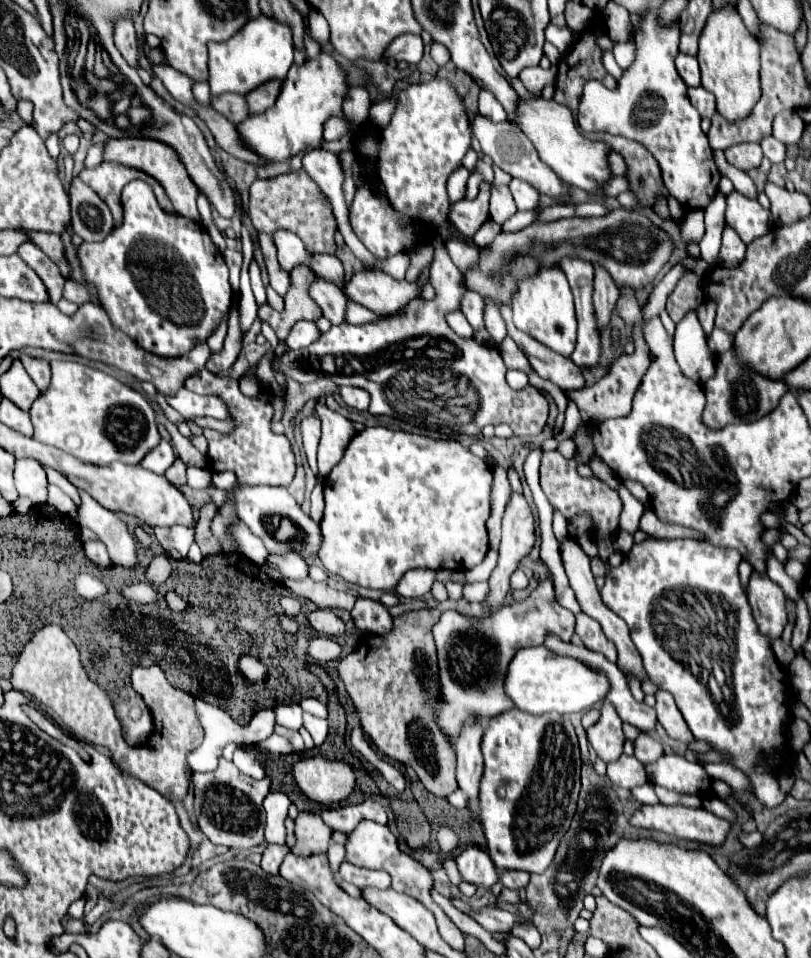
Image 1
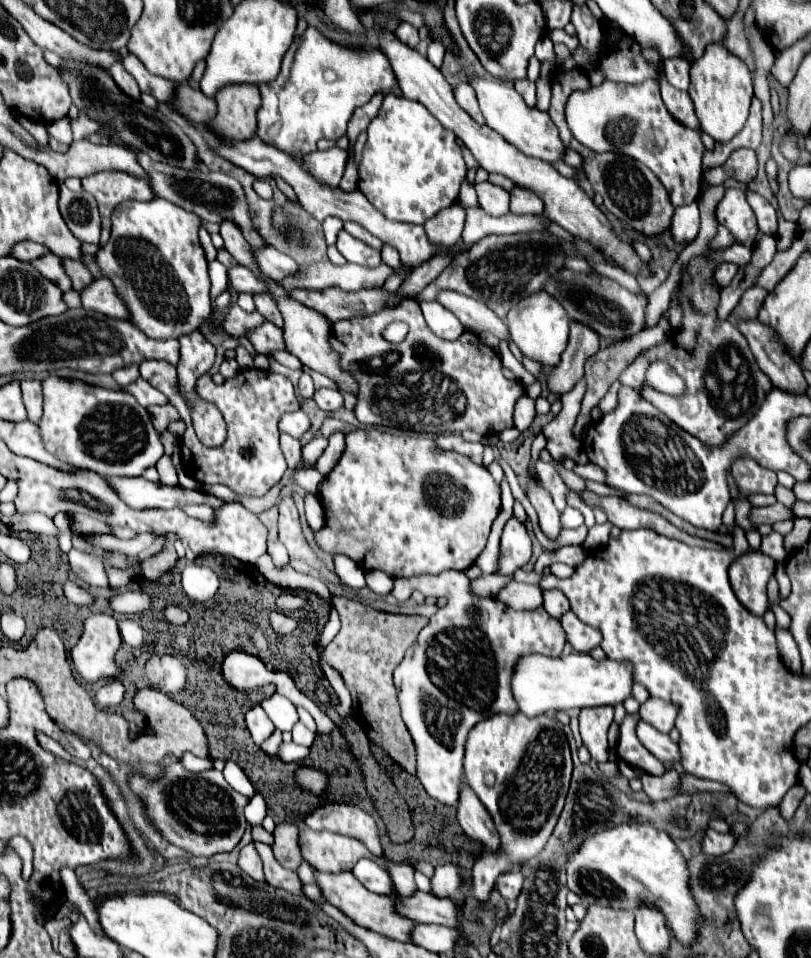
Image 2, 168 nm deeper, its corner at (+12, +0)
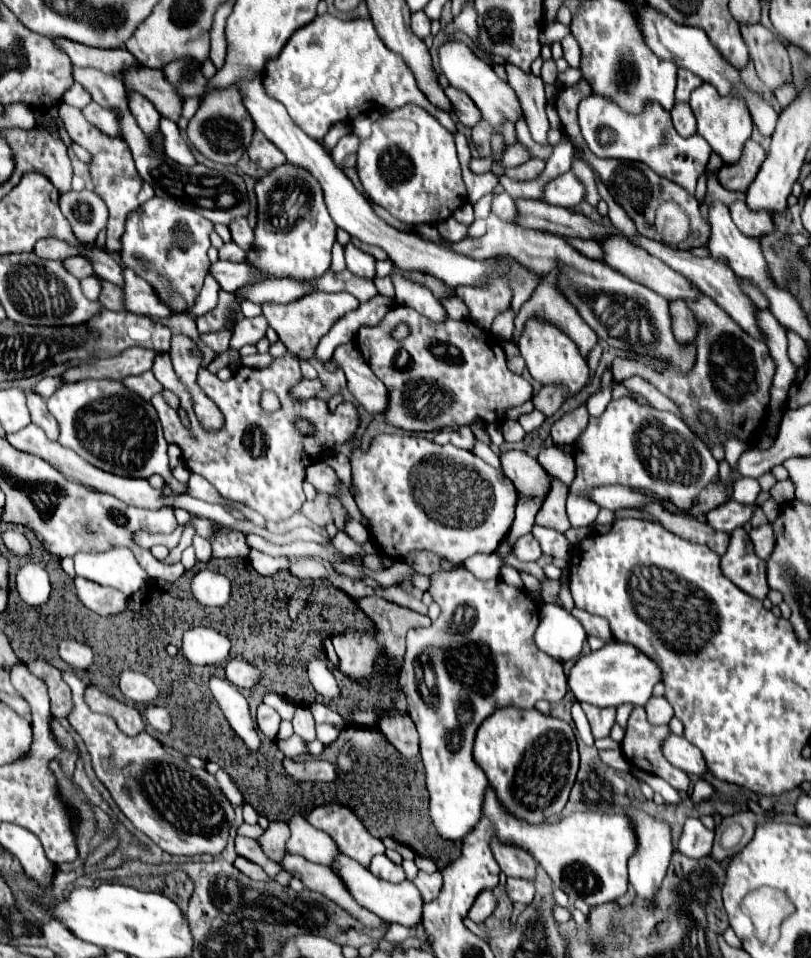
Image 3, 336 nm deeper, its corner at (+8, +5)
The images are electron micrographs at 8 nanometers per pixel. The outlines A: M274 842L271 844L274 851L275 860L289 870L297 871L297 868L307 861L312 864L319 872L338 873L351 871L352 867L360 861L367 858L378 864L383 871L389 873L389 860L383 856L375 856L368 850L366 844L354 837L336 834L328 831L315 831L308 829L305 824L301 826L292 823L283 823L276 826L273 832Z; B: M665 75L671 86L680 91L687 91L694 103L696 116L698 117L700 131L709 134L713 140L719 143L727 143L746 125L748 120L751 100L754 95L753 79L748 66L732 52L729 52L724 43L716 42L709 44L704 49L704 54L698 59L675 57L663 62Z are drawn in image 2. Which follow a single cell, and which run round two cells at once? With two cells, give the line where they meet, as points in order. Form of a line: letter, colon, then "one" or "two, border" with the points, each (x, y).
A: two, border (300, 826), (298, 829), (298, 844), (301, 848), (303, 860)
B: two, border (690, 59), (688, 75), (687, 91)

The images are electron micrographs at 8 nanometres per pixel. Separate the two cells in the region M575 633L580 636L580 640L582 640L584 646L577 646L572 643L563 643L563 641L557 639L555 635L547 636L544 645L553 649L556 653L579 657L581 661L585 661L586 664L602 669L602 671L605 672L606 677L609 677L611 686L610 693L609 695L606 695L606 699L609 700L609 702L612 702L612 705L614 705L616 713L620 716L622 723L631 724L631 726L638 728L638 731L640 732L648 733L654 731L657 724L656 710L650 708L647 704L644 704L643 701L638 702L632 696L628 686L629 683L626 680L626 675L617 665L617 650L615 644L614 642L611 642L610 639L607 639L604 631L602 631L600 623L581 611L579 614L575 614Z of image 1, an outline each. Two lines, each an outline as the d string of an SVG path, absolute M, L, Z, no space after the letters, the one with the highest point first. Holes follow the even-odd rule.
M582 611L575 614L575 633L580 636L585 648L603 654L610 662L617 663L615 644L607 639L597 620L593 620Z
M555 635L547 636L544 645L553 649L556 653L579 657L586 664L602 669L606 677L609 677L611 686L610 693L606 695L606 699L612 702L622 723L631 724L631 726L638 728L640 732L648 733L655 730L657 724L656 710L644 704L643 701L638 702L635 700L629 690L626 675L617 663L610 662L603 654L588 650L585 646L563 643Z

